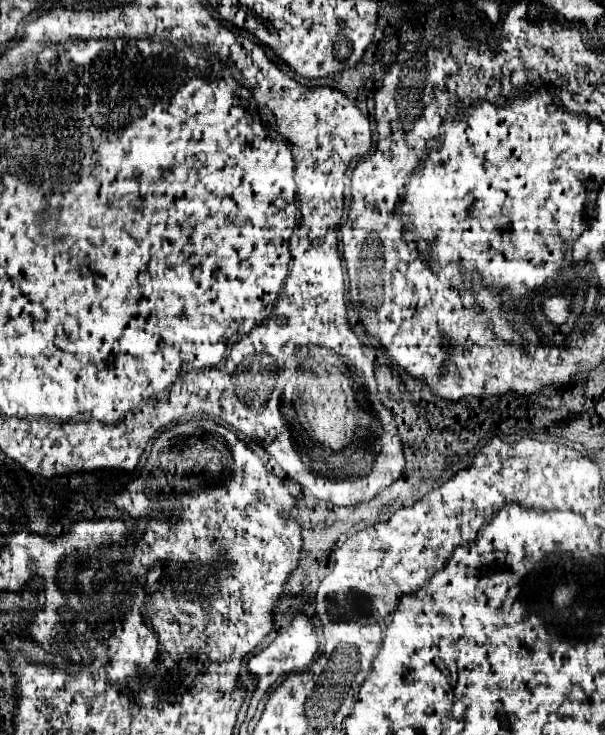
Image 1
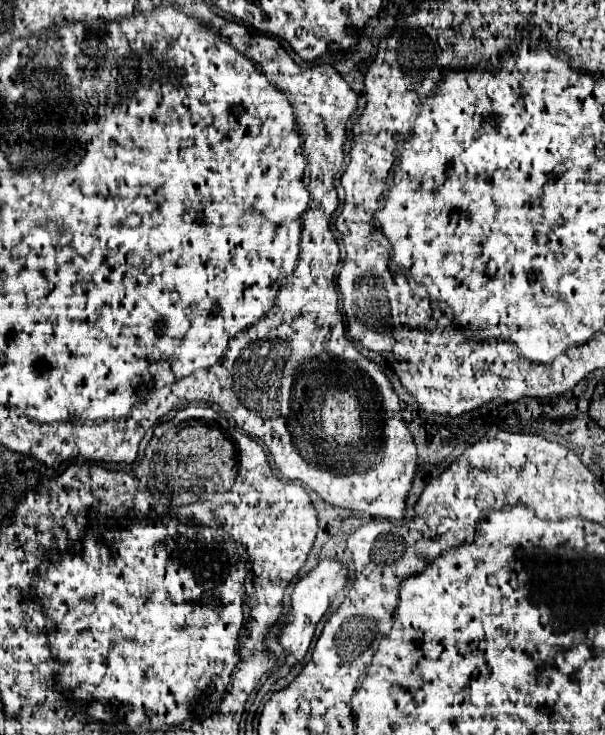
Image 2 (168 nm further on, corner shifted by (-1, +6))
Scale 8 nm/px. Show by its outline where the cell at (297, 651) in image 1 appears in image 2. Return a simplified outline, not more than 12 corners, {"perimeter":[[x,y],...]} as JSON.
{"perimeter":[[321,560],[295,584],[275,636],[302,661],[317,624],[345,584],[345,568]]}

